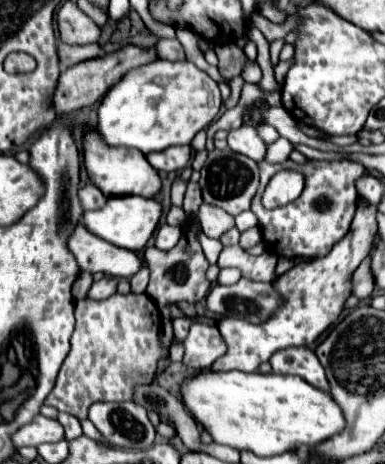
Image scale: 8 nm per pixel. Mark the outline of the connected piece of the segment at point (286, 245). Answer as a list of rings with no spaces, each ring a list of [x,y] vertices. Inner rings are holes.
[[[292,160],[272,164],[272,162],[260,162],[260,186],[258,192],[252,200],[252,212],[258,218],[258,226],[262,230],[262,240],[264,246],[270,254],[274,256],[284,256],[284,258],[294,258],[294,256],[324,256],[330,252],[330,248],[350,230],[350,222],[356,212],[358,204],[358,192],[356,192],[356,178],[366,172],[366,168],[358,162],[350,160],[306,160],[304,164],[296,164]],[[282,168],[298,168],[306,176],[306,186],[298,200],[276,208],[276,210],[266,210],[260,204],[260,196],[272,178],[274,172]]]

